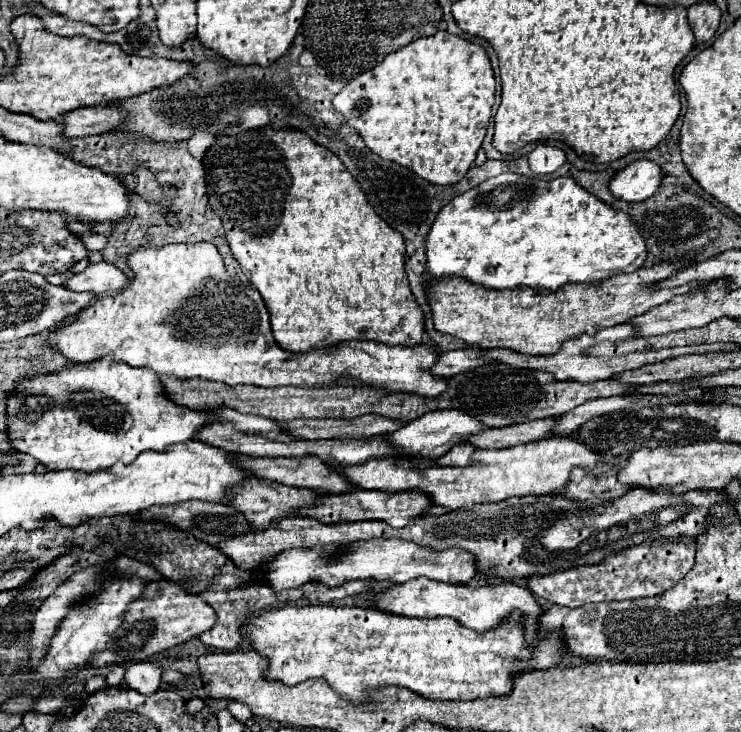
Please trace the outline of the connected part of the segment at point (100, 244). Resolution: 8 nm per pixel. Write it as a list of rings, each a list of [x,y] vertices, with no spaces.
[[[84,232],[84,234],[76,234],[76,238],[88,248],[88,250],[102,250],[106,246],[106,236],[96,234],[96,232]]]

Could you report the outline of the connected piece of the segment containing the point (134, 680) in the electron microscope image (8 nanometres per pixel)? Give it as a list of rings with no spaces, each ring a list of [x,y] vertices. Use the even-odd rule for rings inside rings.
[[[134,662],[126,668],[124,680],[132,690],[138,690],[140,694],[154,694],[156,688],[160,688],[160,676],[162,668],[156,662]]]

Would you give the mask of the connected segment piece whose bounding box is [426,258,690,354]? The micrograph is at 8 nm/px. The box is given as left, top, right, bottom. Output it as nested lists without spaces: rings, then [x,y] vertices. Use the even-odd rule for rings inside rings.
[[[678,258],[676,262],[656,264],[650,268],[644,266],[630,274],[616,274],[596,284],[566,284],[558,290],[494,290],[472,284],[462,276],[448,276],[430,282],[430,286],[426,288],[426,296],[432,308],[434,326],[444,334],[462,338],[468,344],[484,350],[508,348],[520,354],[552,354],[566,340],[578,338],[582,334],[592,336],[600,328],[628,322],[632,316],[690,290],[690,286],[674,290],[648,288],[648,284],[656,284],[656,280],[672,276],[672,272],[676,272],[676,268],[682,268],[684,264],[688,264],[688,260]]]

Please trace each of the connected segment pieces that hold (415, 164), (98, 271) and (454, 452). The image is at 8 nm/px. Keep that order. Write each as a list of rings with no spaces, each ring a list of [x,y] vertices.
[[[436,32],[434,36],[414,40],[400,52],[388,56],[388,60],[380,62],[376,68],[348,82],[334,96],[332,104],[344,116],[344,120],[356,128],[364,144],[374,154],[410,168],[430,184],[446,186],[460,182],[476,160],[490,124],[494,92],[496,80],[486,50],[462,36]]]
[[[98,262],[98,264],[88,264],[84,272],[64,280],[62,286],[72,292],[92,292],[96,296],[104,296],[106,292],[122,290],[126,282],[128,282],[126,276],[114,264]]]
[[[458,444],[448,454],[444,454],[442,458],[438,458],[436,464],[440,464],[440,466],[468,466],[474,450],[476,448],[472,444]]]

